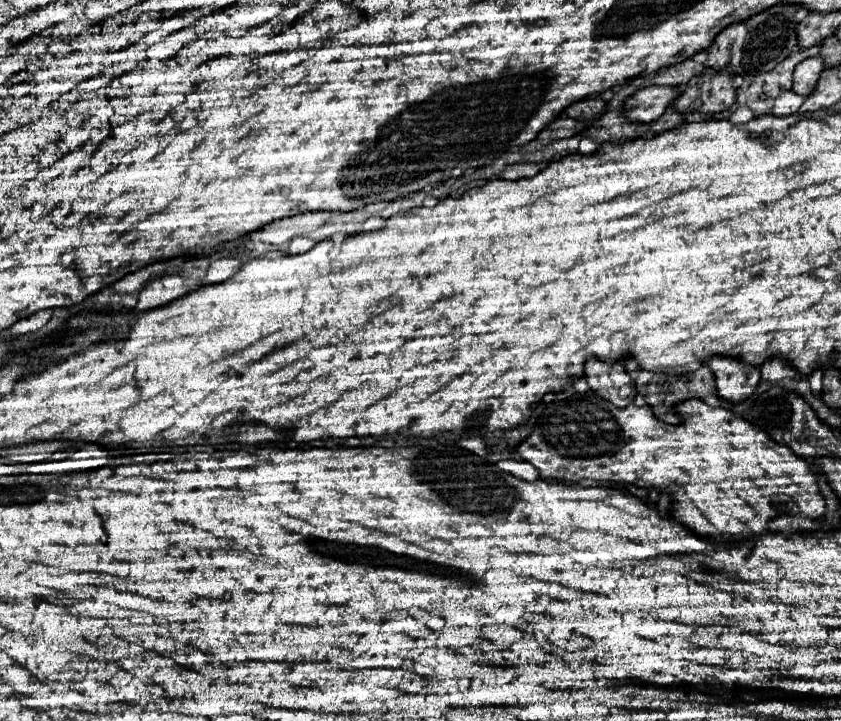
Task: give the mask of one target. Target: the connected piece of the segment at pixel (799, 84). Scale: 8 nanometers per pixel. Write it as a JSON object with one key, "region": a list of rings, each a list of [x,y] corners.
{"region":[[[810,57],[810,59],[804,59],[802,63],[798,63],[794,69],[792,91],[806,97],[808,91],[812,91],[812,87],[816,85],[816,79],[820,77],[822,69],[824,69],[824,61],[820,57]]]}

